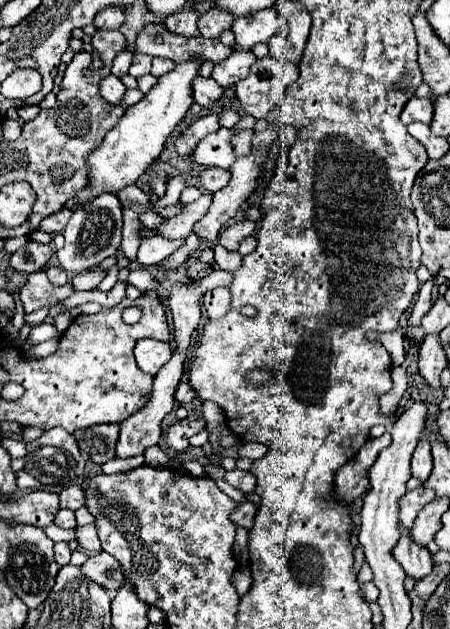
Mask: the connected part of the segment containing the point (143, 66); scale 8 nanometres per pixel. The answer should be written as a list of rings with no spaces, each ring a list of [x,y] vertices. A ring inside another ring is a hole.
[[[135,52],[133,64],[131,64],[131,68],[129,68],[129,74],[135,76],[135,78],[139,78],[139,76],[143,76],[143,74],[149,74],[149,72],[151,72],[151,60],[153,60],[153,58],[149,58],[147,54]]]

